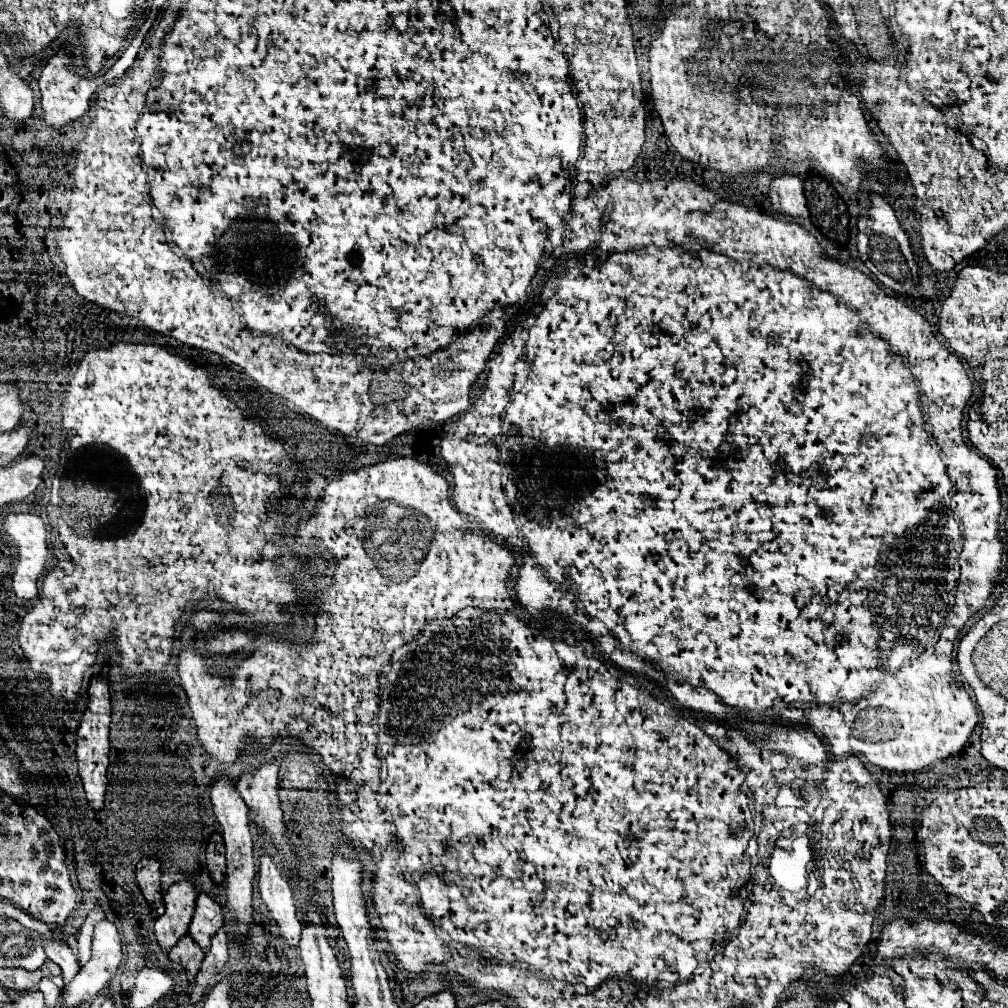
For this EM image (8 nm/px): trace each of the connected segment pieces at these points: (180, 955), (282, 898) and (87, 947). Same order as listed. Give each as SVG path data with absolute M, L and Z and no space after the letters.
M183 936L175 948L169 950L169 960L179 964L187 976L189 976L189 982L193 982L197 970L201 968L201 962L205 958L205 952L191 940L191 936Z
M261 856L259 868L259 894L269 908L273 922L279 928L279 936L285 938L293 948L299 946L303 922L297 916L297 908L293 904L293 894L289 882L283 878L283 872L275 866L273 858Z
M95 908L87 918L85 918L85 924L77 936L77 960L79 964L83 966L89 958L91 958L91 940L93 940L93 926L95 922L103 920L103 912L99 908Z

